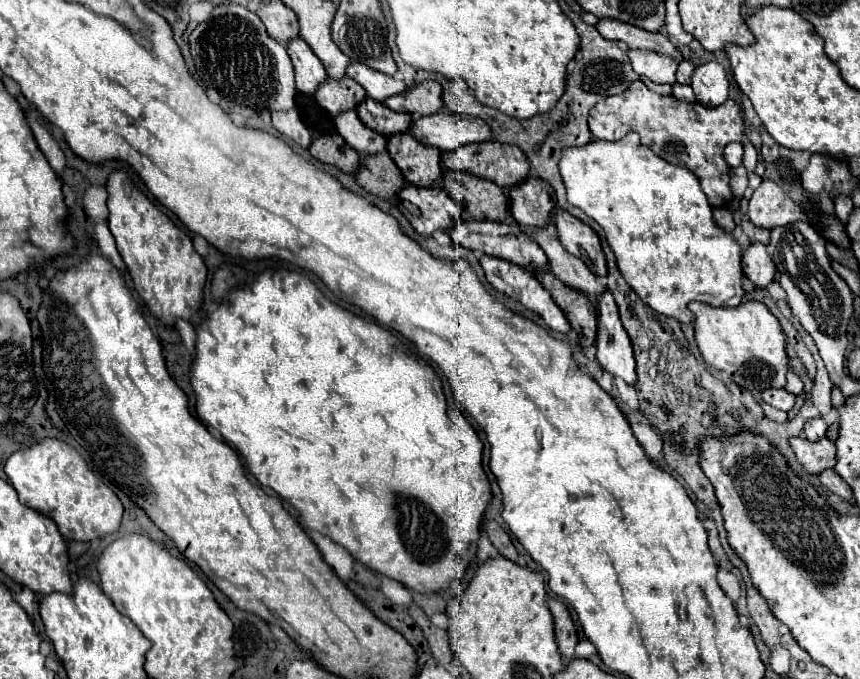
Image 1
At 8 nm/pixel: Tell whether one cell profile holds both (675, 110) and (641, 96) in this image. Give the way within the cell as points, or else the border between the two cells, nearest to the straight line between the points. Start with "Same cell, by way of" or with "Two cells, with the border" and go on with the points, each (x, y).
Same cell, by way of (659, 119)

